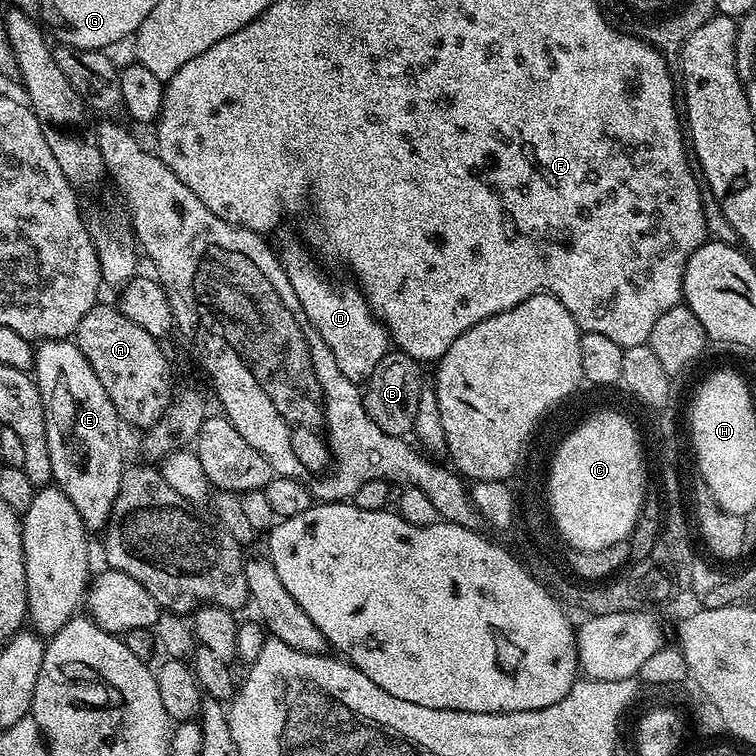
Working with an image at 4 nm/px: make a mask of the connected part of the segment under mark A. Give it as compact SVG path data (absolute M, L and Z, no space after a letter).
M98 302L78 322L74 342L82 350L90 370L98 374L98 382L102 382L106 394L110 394L110 402L114 402L121 421L143 430L151 429L163 421L164 411L172 401L174 383L168 356L160 349L157 337L146 334L138 322L130 322L119 307L111 308L104 303Z

